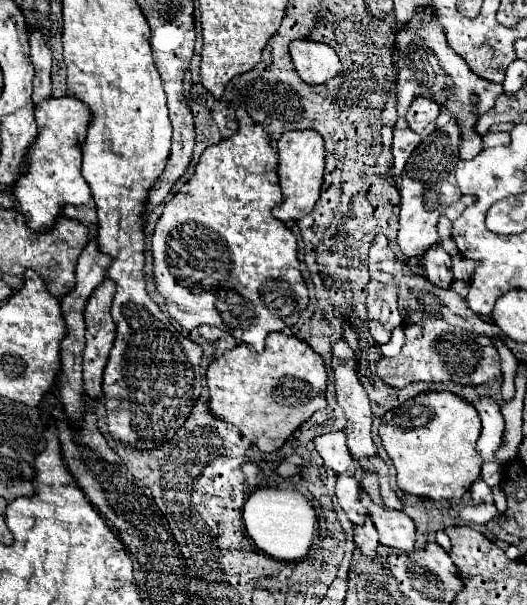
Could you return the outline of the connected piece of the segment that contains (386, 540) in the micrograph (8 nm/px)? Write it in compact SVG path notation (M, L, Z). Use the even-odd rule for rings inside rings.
M361 492L361 502L369 510L369 516L379 532L379 542L383 546L391 546L391 548L411 554L415 546L413 520L405 512L377 506L375 502L371 502L367 492Z

